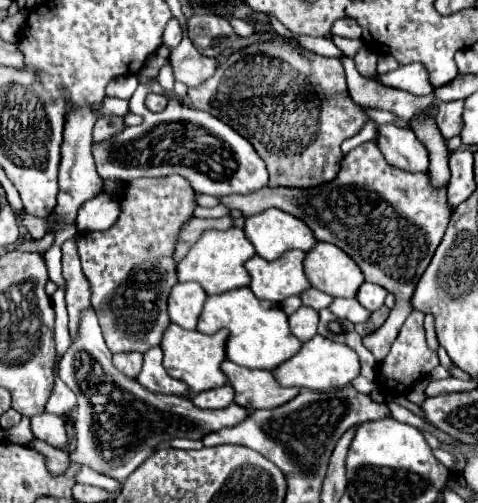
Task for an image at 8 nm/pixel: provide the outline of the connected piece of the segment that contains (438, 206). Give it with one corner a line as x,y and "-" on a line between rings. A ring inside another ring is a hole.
374,141
362,143
356,149
352,149
350,153
346,153
342,159
340,173
330,183
324,183
320,187
308,187
308,189
264,187
264,189
258,189
248,195
222,197
220,203
226,205
228,209
240,209
244,217
266,211
268,207
276,207
286,213
292,213
294,217
300,217
312,229
312,233
318,241
332,243
332,245
340,247
344,253
348,253
356,261
356,265
362,269
366,281
382,285
386,291
390,291
396,297
396,305
390,311
390,317
386,319
386,323
362,339
378,363
388,355
402,323
406,321
408,313
412,313
412,293
414,293
422,273
430,265
432,255
442,241
442,235
446,231
446,225
449,224
452,214
446,203
446,191
430,187
428,172
414,175
414,173
390,167

